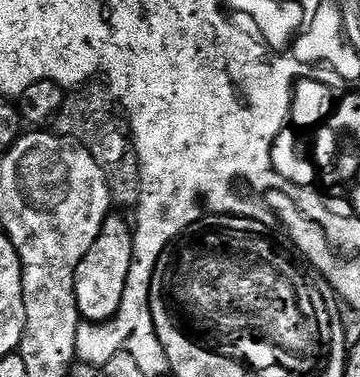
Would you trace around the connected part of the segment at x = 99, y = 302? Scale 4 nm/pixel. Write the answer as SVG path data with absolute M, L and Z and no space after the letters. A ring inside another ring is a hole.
M110 215L105 220L99 239L91 247L91 251L83 259L77 269L75 279L75 295L77 309L82 318L89 323L109 323L122 312L128 287L128 273L131 271L134 248L134 230L123 218Z

